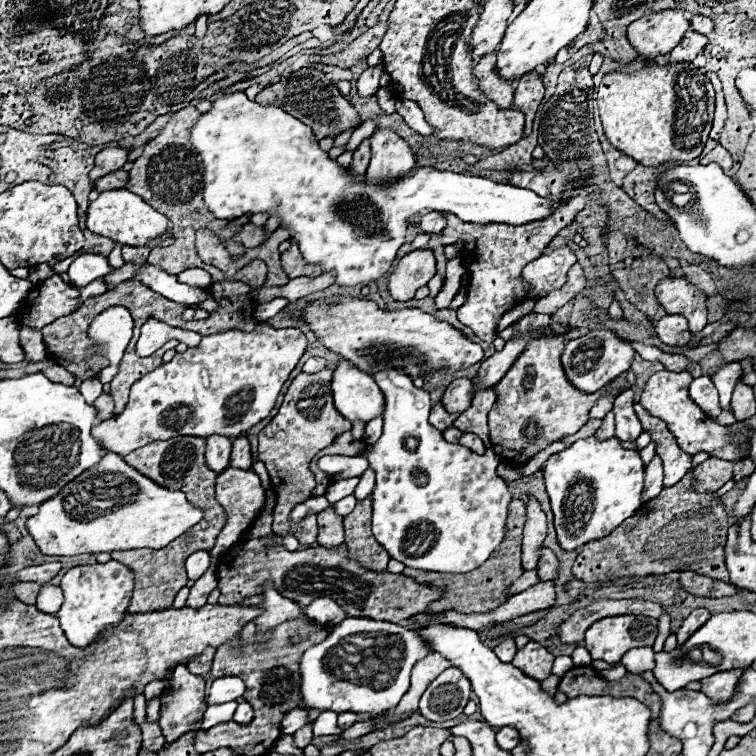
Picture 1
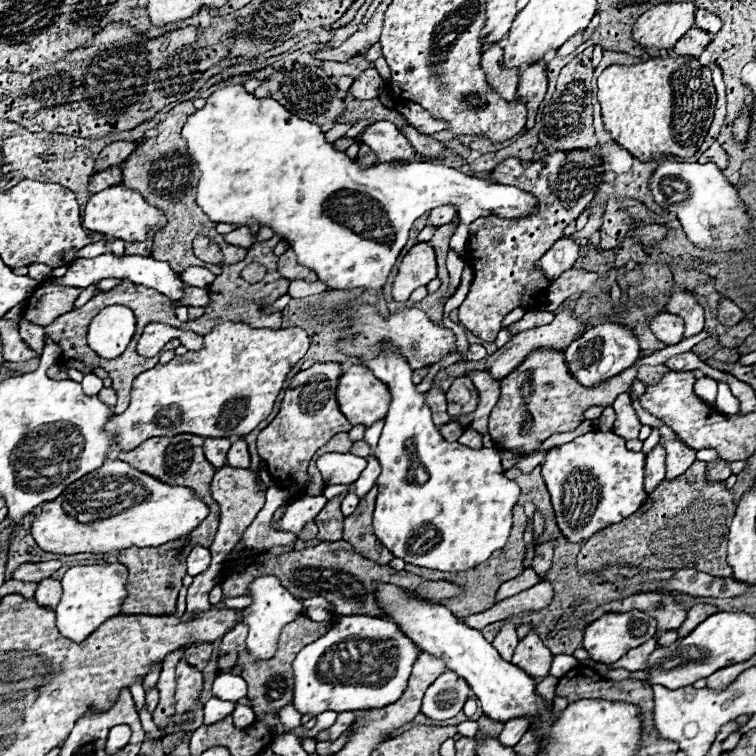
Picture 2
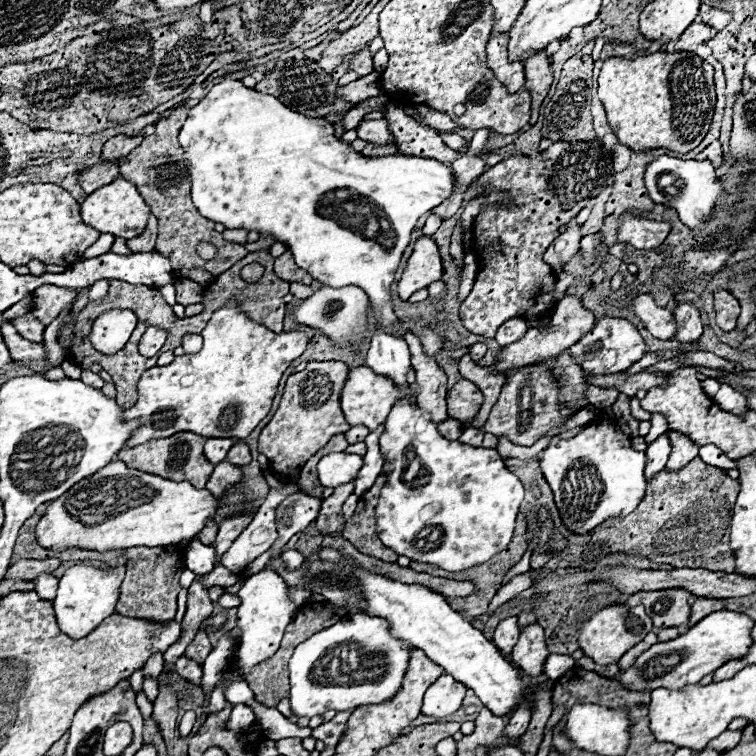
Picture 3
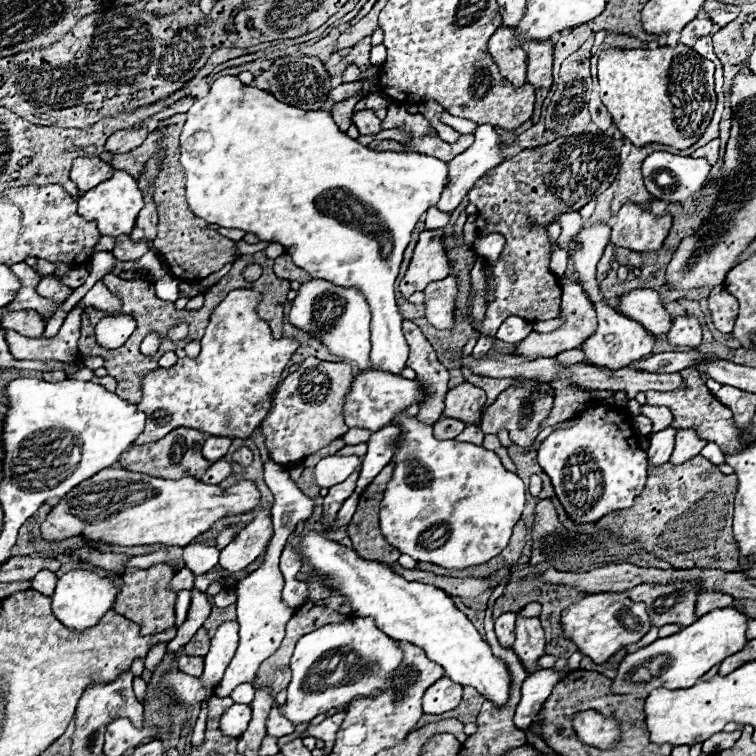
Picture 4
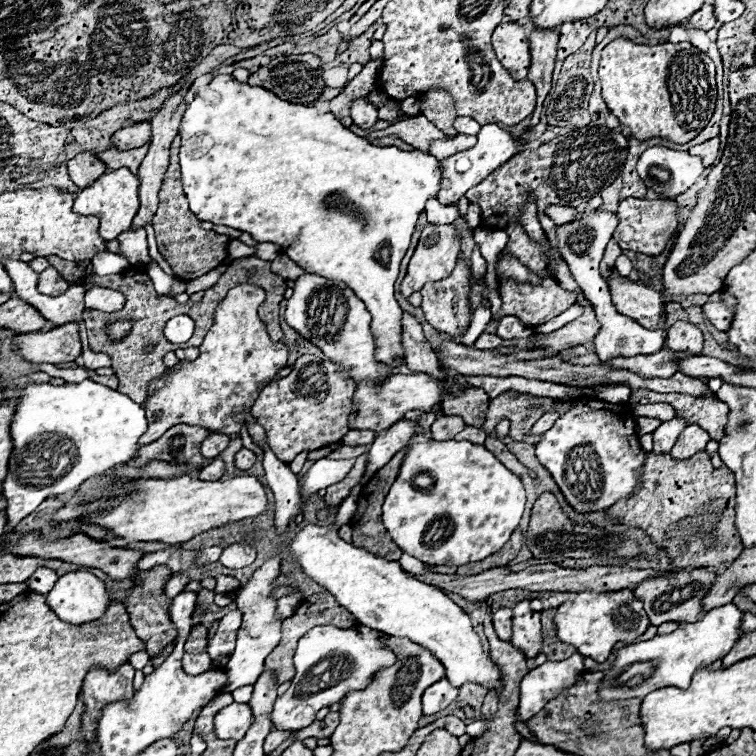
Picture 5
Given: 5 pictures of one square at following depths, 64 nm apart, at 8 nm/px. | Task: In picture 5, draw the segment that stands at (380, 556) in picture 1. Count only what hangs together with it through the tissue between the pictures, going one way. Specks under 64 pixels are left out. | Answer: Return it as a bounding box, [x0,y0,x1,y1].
[350,452,404,560]

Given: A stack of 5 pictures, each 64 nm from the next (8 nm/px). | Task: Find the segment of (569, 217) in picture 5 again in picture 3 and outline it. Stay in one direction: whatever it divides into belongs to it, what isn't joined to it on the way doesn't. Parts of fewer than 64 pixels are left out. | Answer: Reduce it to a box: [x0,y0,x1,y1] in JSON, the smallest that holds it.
[544,220,580,274]

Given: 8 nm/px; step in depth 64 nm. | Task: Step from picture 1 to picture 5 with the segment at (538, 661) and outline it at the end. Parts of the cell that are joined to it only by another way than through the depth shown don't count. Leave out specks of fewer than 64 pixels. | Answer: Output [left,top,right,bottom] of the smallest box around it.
[512,600,542,658]

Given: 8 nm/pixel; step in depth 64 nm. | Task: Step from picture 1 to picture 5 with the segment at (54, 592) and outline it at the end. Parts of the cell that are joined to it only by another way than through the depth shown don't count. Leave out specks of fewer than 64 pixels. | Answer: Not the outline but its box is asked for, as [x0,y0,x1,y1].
[28,568,58,594]

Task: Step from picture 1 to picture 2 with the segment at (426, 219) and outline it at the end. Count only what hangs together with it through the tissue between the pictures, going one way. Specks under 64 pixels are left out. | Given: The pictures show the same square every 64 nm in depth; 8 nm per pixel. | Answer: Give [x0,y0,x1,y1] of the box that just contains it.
[428,206,456,226]

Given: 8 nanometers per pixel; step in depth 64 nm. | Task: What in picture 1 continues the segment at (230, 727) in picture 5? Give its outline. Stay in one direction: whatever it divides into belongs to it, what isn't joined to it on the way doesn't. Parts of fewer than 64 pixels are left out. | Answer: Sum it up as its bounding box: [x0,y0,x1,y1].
[234,702,254,724]

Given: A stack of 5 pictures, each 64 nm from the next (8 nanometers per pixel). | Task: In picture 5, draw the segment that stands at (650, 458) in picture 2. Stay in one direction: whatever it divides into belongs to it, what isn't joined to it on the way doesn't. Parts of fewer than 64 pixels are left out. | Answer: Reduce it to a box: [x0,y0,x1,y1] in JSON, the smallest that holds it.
[652,418,686,454]

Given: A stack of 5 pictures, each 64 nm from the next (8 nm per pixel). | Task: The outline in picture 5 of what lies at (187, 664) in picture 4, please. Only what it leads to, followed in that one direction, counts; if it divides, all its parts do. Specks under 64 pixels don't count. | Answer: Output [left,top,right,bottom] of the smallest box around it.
[182,652,210,674]

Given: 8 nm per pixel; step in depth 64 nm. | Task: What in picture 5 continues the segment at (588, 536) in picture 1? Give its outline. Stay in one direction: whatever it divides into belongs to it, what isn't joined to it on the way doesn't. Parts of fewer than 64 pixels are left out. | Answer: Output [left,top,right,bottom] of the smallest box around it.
[536,400,648,514]

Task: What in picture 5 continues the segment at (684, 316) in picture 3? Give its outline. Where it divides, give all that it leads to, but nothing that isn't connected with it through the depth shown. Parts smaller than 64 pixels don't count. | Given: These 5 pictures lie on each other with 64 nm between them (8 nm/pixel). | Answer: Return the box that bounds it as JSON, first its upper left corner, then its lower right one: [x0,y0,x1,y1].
[666,322,702,356]

